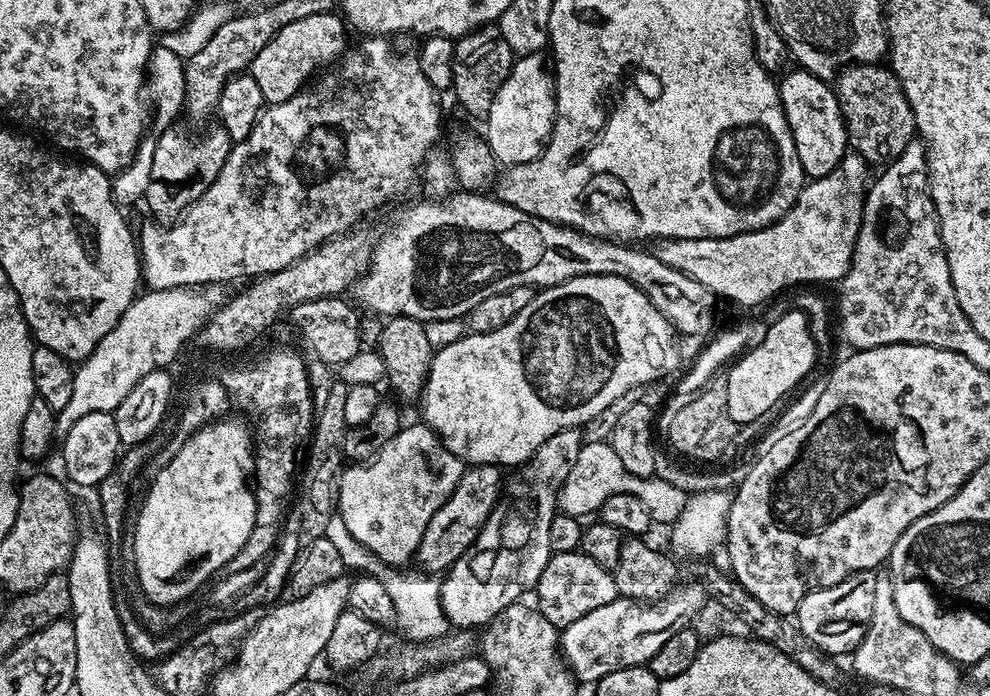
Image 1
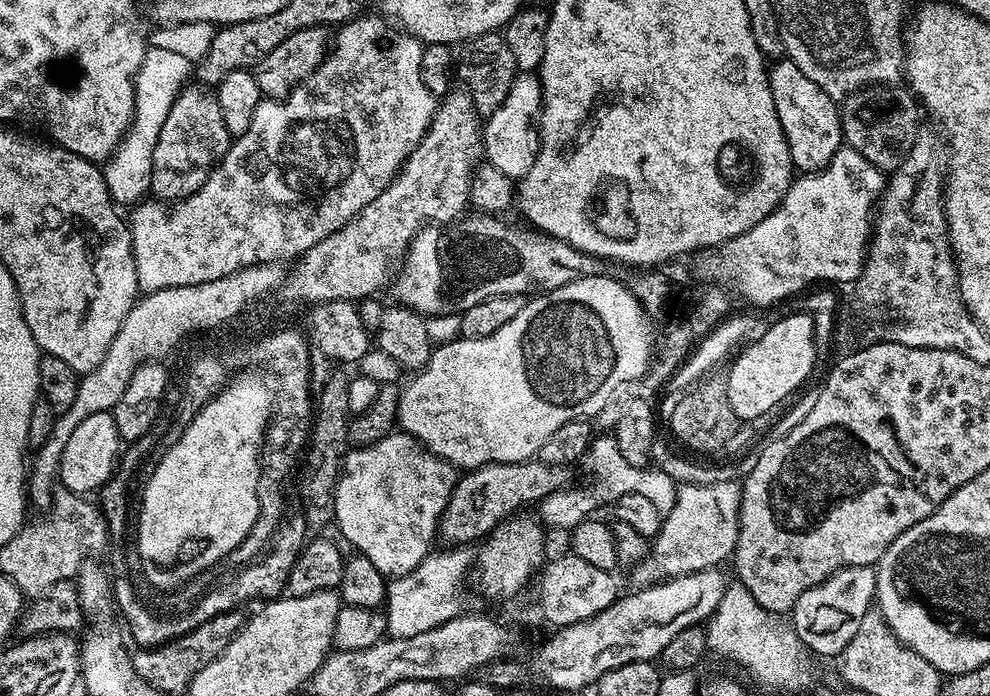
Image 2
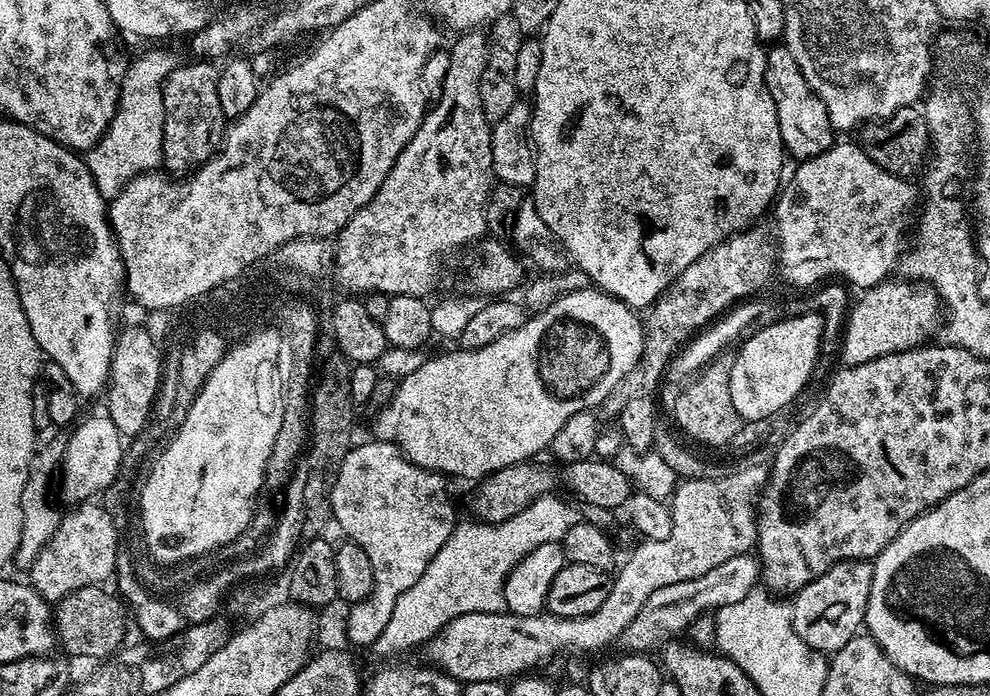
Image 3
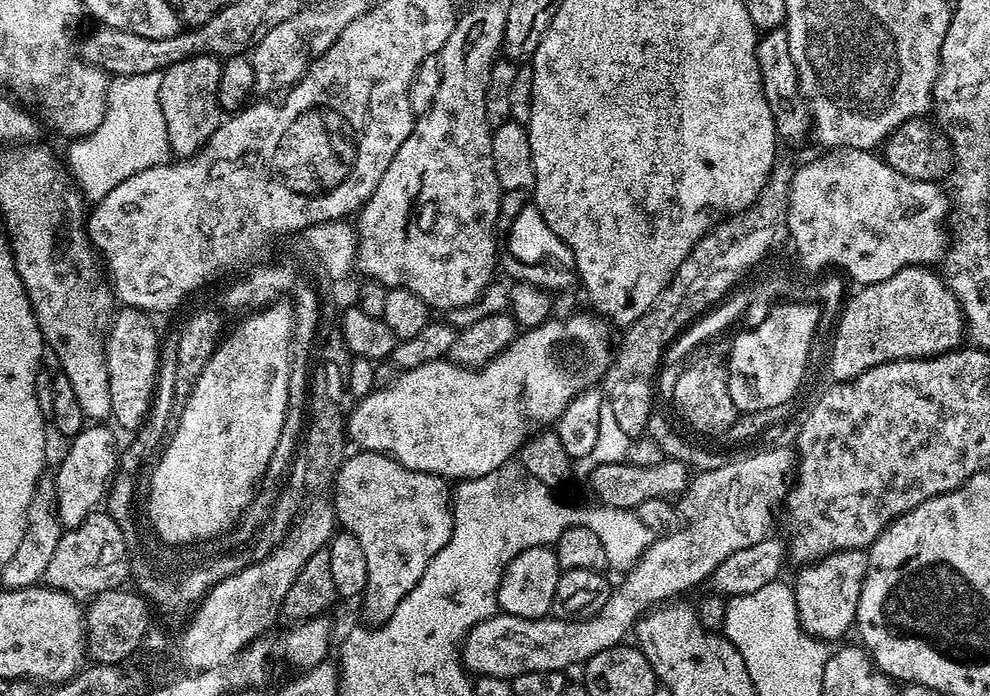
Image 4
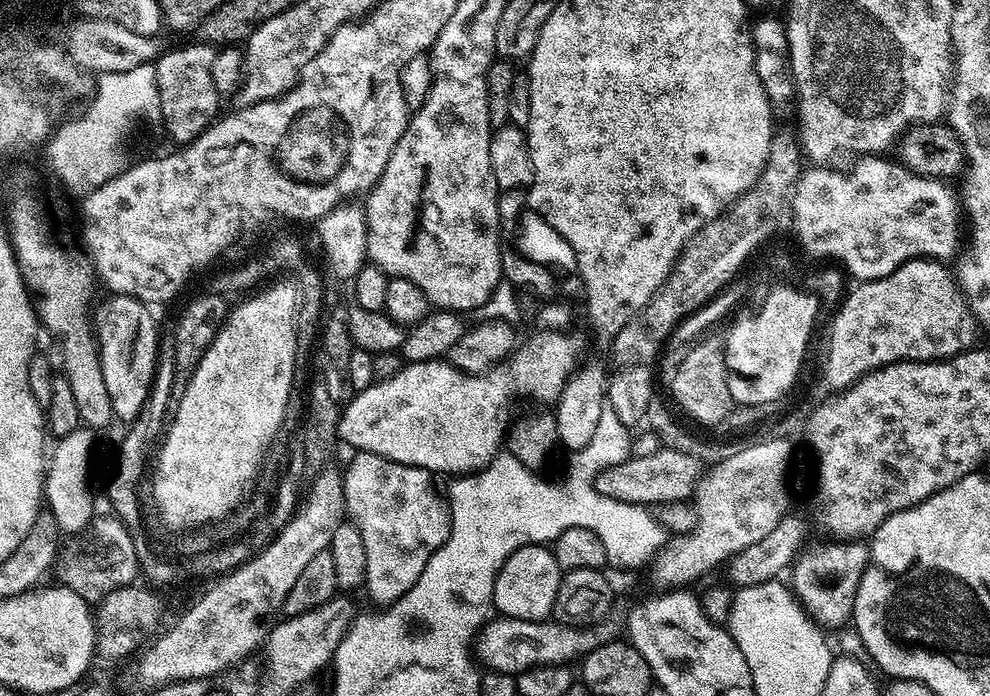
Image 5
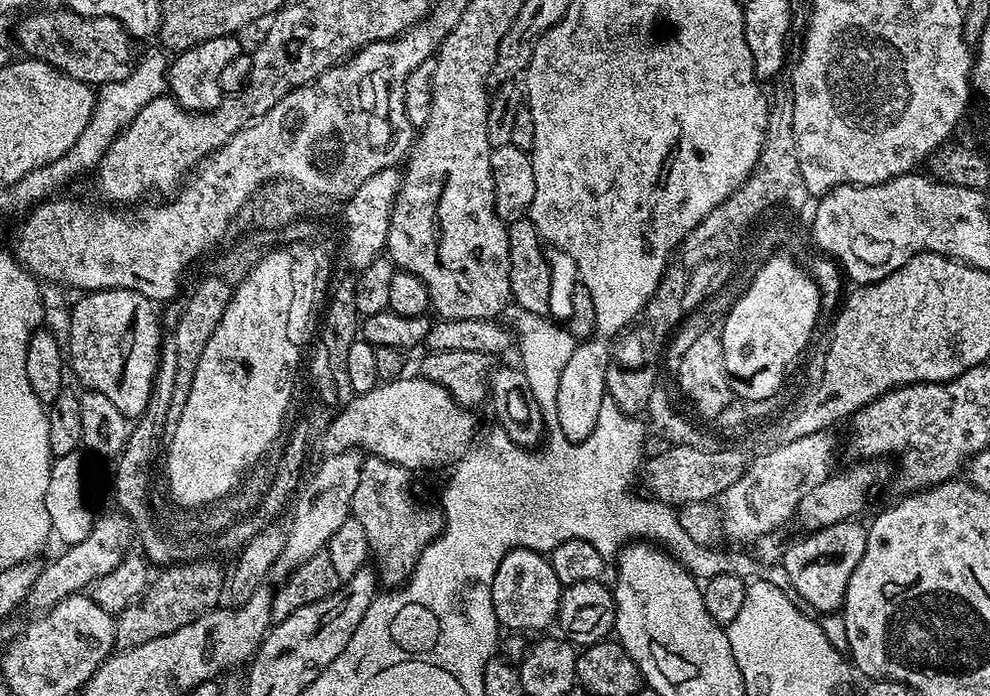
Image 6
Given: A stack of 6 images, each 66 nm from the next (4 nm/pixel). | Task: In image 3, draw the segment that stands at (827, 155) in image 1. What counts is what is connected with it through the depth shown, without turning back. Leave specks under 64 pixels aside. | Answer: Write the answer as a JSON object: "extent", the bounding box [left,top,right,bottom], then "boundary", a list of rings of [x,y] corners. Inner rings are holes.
{"extent":[764,42,834,161],"boundary":[[[777,42],[767,49],[764,81],[770,90],[770,98],[774,98],[774,110],[778,118],[778,130],[782,134],[784,151],[791,159],[793,156],[793,161],[809,160],[832,147],[834,129],[830,114],[826,114],[822,98],[818,98],[810,82],[806,82],[802,70],[798,70],[798,62],[794,62],[794,54],[790,54],[787,44]]]}

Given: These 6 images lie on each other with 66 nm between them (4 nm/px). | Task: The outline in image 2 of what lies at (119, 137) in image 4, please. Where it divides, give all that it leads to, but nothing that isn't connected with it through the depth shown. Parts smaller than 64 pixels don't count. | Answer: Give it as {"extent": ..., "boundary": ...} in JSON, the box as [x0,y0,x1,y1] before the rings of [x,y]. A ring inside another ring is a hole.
{"extent":[103,47,194,206],"boundary":[[[149,47],[142,58],[142,66],[136,72],[134,80],[134,114],[132,124],[126,131],[124,137],[120,139],[120,145],[116,147],[112,155],[108,157],[103,165],[104,181],[107,190],[111,194],[114,204],[123,206],[135,205],[142,200],[151,189],[154,146],[158,146],[158,134],[162,130],[162,122],[166,122],[166,114],[170,114],[170,106],[174,106],[174,98],[178,96],[181,89],[188,83],[188,75],[194,72],[193,61],[182,58],[173,51],[154,49]]]}

